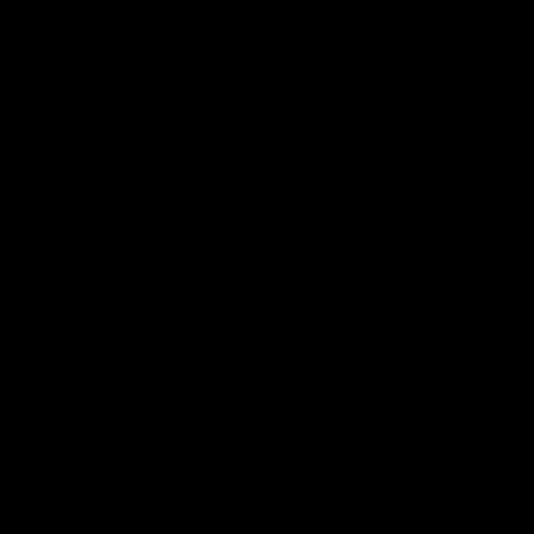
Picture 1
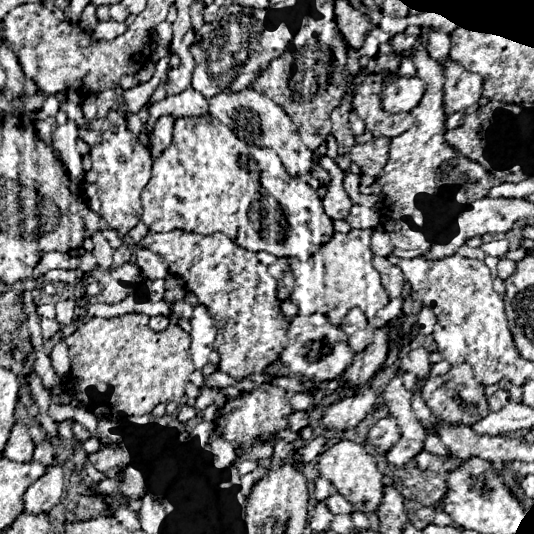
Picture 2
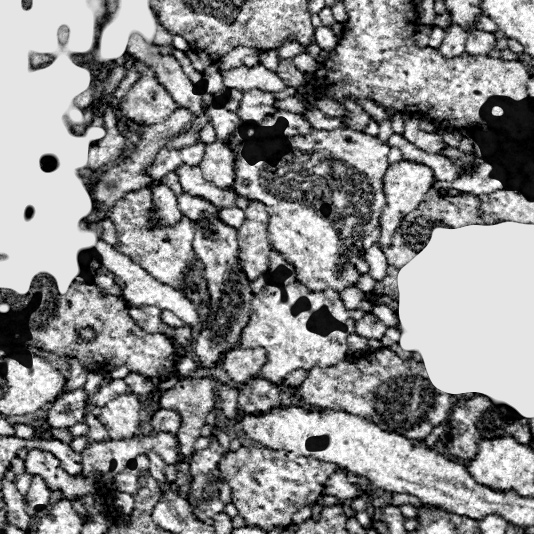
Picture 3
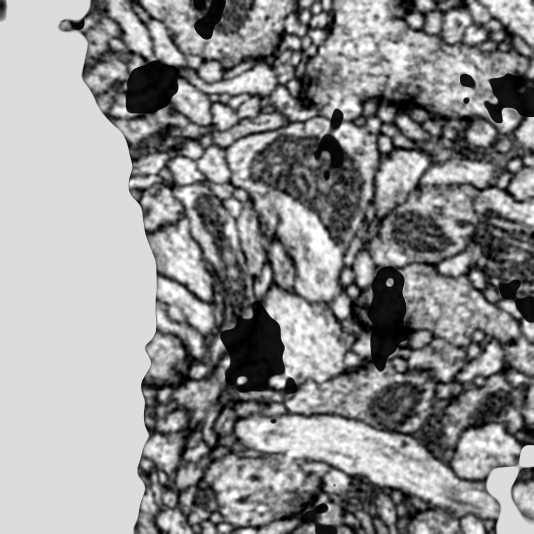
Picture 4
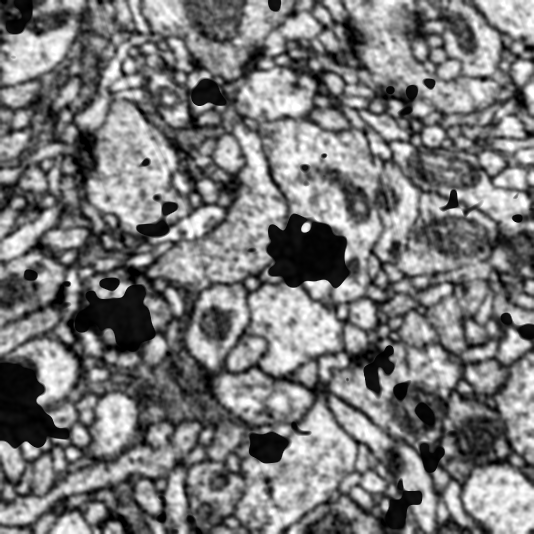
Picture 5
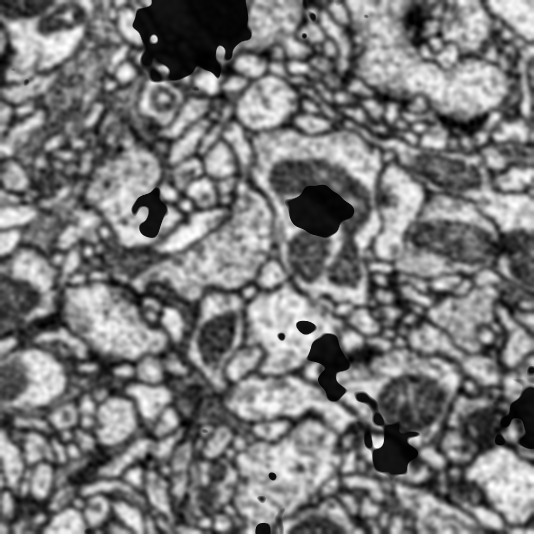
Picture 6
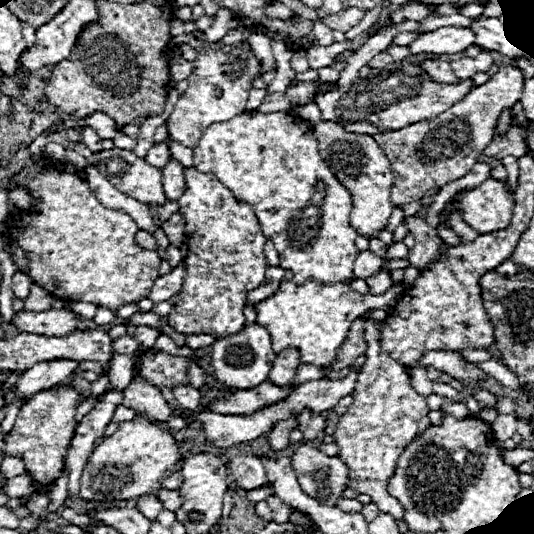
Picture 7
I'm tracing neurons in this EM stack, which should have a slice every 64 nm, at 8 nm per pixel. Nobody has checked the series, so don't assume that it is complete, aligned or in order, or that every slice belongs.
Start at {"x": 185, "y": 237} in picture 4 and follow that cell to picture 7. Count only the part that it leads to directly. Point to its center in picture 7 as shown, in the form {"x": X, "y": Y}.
{"x": 78, "y": 250}

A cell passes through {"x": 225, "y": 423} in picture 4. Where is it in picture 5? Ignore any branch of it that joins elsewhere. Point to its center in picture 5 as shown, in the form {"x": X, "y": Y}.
{"x": 220, "y": 315}

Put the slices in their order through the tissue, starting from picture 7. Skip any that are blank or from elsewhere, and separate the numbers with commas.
7, 2, 5, 6, 3, 4

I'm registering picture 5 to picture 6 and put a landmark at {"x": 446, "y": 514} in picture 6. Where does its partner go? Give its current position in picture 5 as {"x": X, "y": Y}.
{"x": 448, "y": 525}

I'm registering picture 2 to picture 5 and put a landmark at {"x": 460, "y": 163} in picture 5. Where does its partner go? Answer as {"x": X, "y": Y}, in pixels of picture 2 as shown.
{"x": 233, "y": 26}

